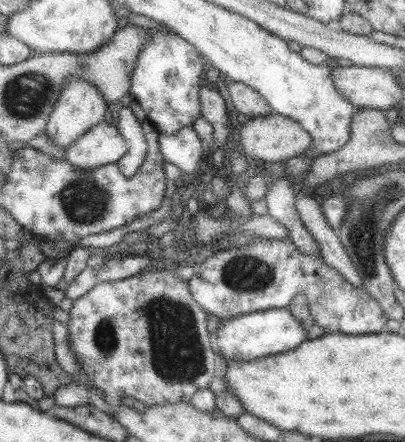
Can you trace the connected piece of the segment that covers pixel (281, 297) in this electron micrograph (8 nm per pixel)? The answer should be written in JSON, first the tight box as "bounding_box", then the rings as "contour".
{"bounding_box":[187,238,388,334],"contour":[[[242,238],[238,245],[217,251],[195,268],[195,274],[187,282],[189,293],[205,313],[213,314],[221,320],[227,320],[239,314],[287,307],[295,294],[303,294],[307,298],[313,325],[323,328],[325,334],[375,334],[385,329],[385,322],[388,319],[383,309],[377,305],[377,301],[367,292],[346,282],[333,268],[327,266],[321,257],[301,253],[289,238],[268,241]]]}

